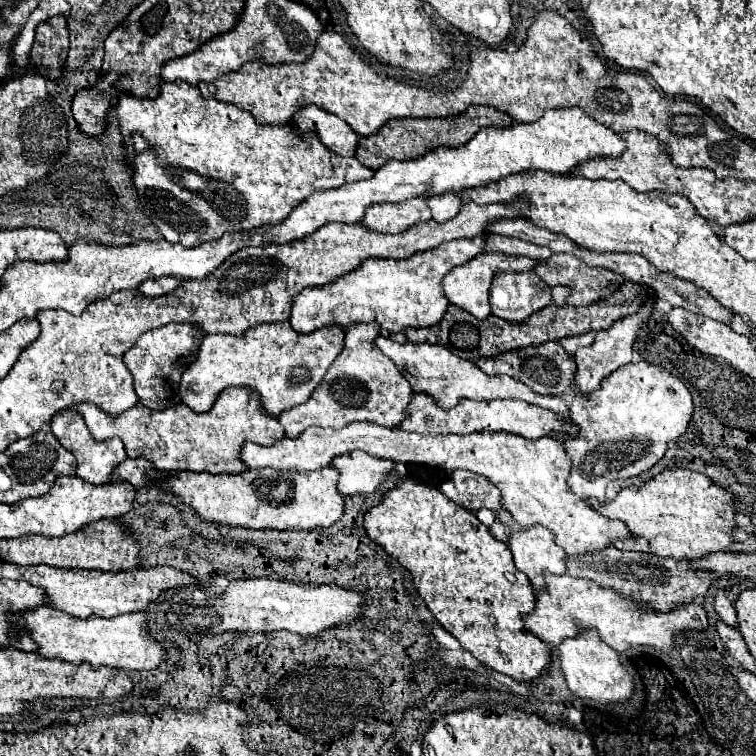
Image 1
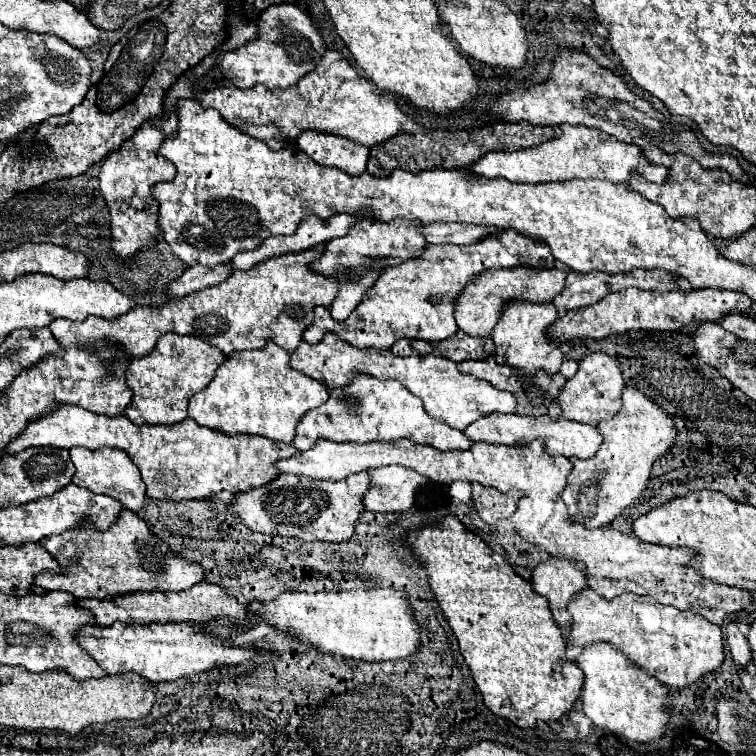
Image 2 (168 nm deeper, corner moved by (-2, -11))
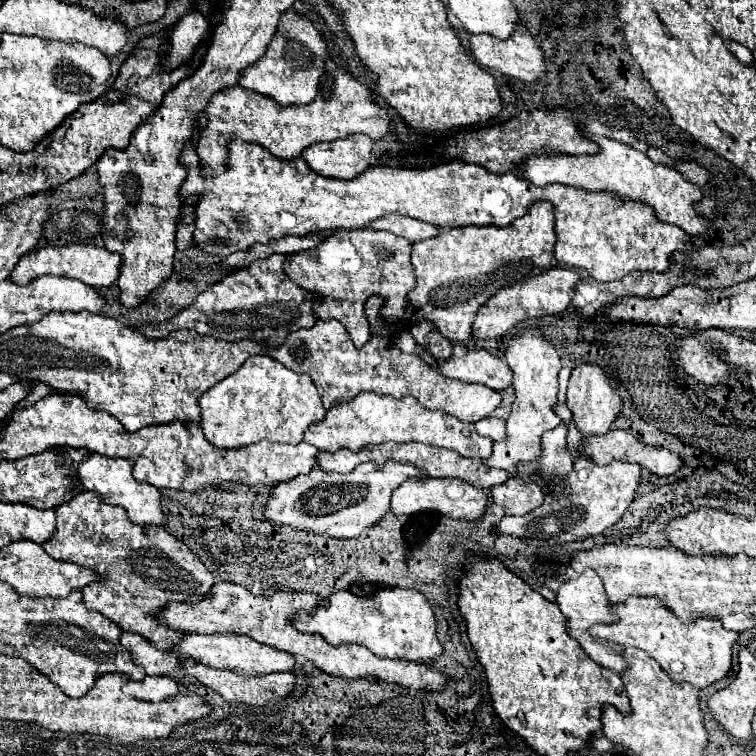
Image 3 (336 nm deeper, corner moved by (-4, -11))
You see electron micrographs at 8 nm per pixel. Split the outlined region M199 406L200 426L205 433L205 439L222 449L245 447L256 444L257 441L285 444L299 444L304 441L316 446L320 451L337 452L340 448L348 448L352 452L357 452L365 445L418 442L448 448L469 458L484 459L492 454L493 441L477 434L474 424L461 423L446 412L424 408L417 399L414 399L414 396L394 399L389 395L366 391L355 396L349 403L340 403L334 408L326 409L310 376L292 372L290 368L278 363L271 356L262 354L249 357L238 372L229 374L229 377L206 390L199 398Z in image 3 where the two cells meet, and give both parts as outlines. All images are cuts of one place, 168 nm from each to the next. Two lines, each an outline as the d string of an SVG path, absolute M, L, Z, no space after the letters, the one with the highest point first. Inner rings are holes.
M257 354L245 360L238 372L229 374L199 398L200 426L205 439L229 449L269 441L299 444L304 432L326 414L321 395L310 376L292 372L271 356Z
M372 391L360 393L349 403L326 409L323 420L311 424L304 432L303 441L325 452L337 452L340 448L357 452L365 445L418 442L448 448L461 456L477 459L489 458L493 447L490 438L477 434L474 424L461 423L446 412L424 408L414 396L394 399Z

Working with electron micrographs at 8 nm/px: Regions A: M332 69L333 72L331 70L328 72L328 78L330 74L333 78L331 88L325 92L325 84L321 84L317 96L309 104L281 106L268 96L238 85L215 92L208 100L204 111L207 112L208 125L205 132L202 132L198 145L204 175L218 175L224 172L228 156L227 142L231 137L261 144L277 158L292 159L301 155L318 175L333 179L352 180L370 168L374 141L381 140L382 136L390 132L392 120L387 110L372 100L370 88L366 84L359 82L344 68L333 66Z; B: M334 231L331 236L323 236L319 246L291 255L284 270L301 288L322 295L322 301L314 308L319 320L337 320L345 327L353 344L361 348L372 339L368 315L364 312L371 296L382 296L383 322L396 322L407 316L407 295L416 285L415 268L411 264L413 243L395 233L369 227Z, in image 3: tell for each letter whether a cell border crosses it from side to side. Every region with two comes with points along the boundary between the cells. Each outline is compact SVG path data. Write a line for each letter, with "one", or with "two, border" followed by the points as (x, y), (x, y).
A: two, border (374, 140), (365, 133), (353, 133), (331, 141), (311, 143), (299, 154)
B: one

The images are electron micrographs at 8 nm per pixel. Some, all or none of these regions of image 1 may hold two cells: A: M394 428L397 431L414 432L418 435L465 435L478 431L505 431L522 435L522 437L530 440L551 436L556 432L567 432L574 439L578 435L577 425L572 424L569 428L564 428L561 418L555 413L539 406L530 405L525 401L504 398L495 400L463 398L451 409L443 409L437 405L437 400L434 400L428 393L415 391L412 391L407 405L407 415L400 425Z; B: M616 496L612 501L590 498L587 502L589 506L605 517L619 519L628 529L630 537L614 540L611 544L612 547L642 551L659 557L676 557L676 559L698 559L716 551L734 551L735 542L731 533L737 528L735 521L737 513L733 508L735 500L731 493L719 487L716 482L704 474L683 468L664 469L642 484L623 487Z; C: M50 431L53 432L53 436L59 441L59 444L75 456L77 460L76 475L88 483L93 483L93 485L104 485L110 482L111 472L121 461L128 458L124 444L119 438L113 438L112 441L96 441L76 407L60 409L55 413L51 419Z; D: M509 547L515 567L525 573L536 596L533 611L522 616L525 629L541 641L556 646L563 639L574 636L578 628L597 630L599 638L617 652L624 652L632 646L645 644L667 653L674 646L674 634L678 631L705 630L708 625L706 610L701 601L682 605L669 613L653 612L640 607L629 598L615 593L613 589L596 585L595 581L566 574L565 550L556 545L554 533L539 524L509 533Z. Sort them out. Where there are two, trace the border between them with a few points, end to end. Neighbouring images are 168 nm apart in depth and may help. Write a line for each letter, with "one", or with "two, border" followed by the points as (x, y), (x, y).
A: one
B: one
C: one
D: two, border (565, 574), (546, 572), (543, 575), (544, 586), (534, 589)

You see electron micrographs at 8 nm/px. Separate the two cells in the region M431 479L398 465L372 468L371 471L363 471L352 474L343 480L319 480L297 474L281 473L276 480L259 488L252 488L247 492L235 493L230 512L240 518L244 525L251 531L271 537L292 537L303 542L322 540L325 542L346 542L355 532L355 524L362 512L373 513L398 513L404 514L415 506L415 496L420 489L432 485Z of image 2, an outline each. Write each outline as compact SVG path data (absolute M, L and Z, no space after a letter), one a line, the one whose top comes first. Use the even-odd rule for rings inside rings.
M398 465L372 468L368 471L370 477L370 491L364 497L366 511L373 513L398 513L404 514L415 506L415 496L420 489L432 485L431 479Z
M368 471L352 474L343 480L319 480L297 474L281 473L276 480L259 488L252 488L247 492L235 493L230 512L240 518L251 531L271 537L292 537L303 542L322 540L325 542L346 542L355 532L355 524L362 512L366 512L364 497L370 491L370 477Z

